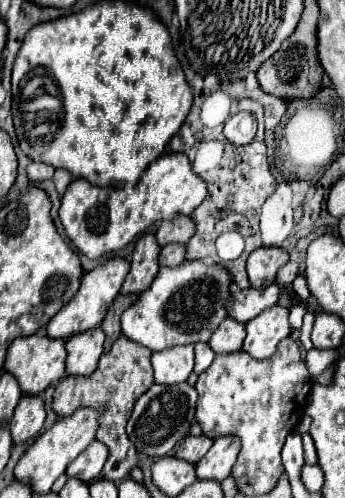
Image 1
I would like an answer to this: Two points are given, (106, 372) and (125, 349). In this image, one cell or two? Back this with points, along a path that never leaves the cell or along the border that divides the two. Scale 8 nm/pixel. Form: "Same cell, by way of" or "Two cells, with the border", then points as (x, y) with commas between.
Same cell, by way of (108, 372)

